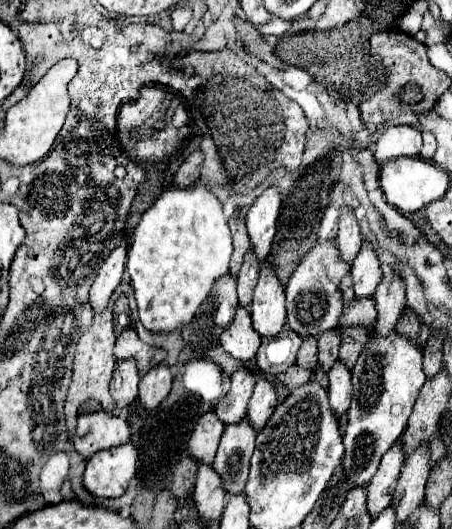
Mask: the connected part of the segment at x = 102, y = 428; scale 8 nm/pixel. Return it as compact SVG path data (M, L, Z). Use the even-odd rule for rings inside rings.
M105 411L81 415L77 419L75 451L83 459L89 459L97 451L125 445L129 437L131 437L131 427L123 417L115 417Z

